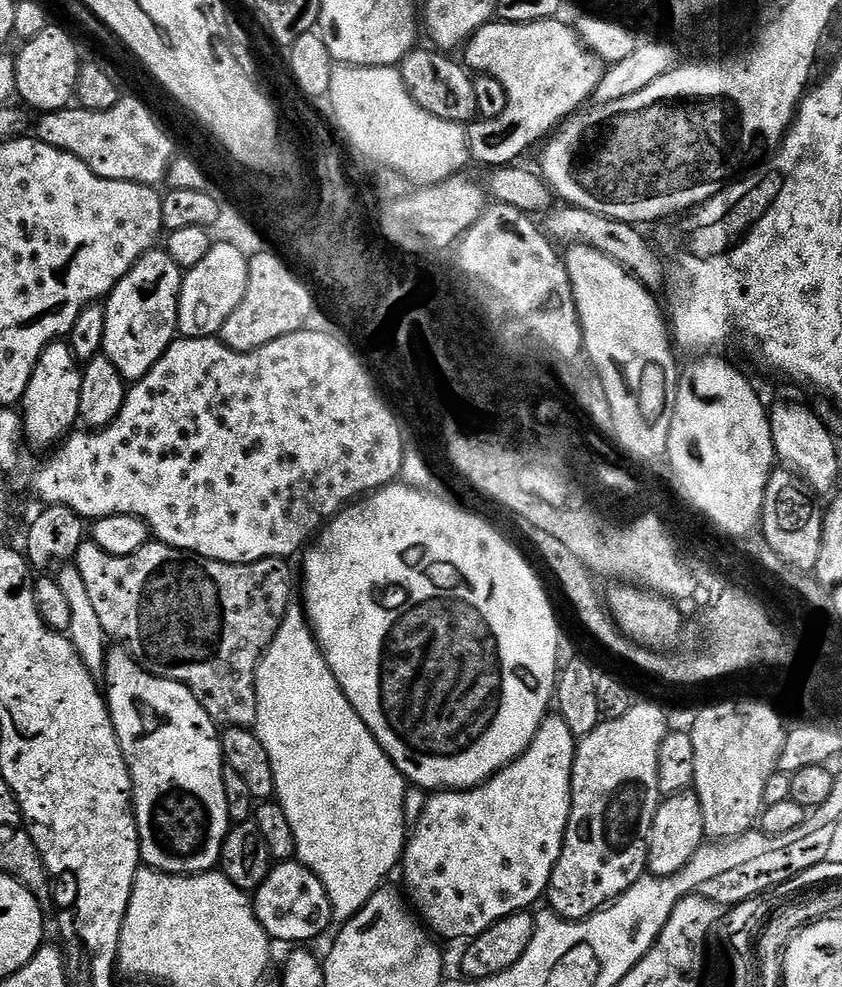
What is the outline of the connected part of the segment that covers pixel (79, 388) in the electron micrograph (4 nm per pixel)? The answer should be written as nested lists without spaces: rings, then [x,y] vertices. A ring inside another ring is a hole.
[[[53,342],[42,350],[38,362],[34,366],[34,374],[24,391],[22,401],[22,424],[25,431],[44,445],[59,445],[77,427],[80,417],[80,395],[84,393],[84,373],[82,371],[81,361],[76,359],[72,352],[72,345],[68,342]]]

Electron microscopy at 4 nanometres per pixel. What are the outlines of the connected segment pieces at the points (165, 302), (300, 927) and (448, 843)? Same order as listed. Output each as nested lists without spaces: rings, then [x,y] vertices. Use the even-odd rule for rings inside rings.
[[[153,250],[144,253],[130,271],[116,283],[106,300],[106,334],[104,335],[103,355],[114,362],[114,366],[123,374],[125,381],[141,380],[162,358],[162,354],[178,336],[178,318],[180,287],[184,282],[184,272],[173,256],[166,250]]]
[[[280,862],[269,871],[254,892],[256,917],[273,941],[281,940],[288,946],[304,946],[307,940],[316,940],[334,924],[332,902],[326,886],[299,862]]]
[[[559,714],[549,715],[532,745],[485,784],[429,795],[432,797],[416,829],[413,832],[411,829],[407,837],[402,872],[404,868],[406,896],[411,907],[437,937],[471,942],[502,918],[531,909],[531,904],[545,899],[552,883],[552,871],[564,849],[564,835],[572,813],[572,767],[577,743],[564,719]]]

